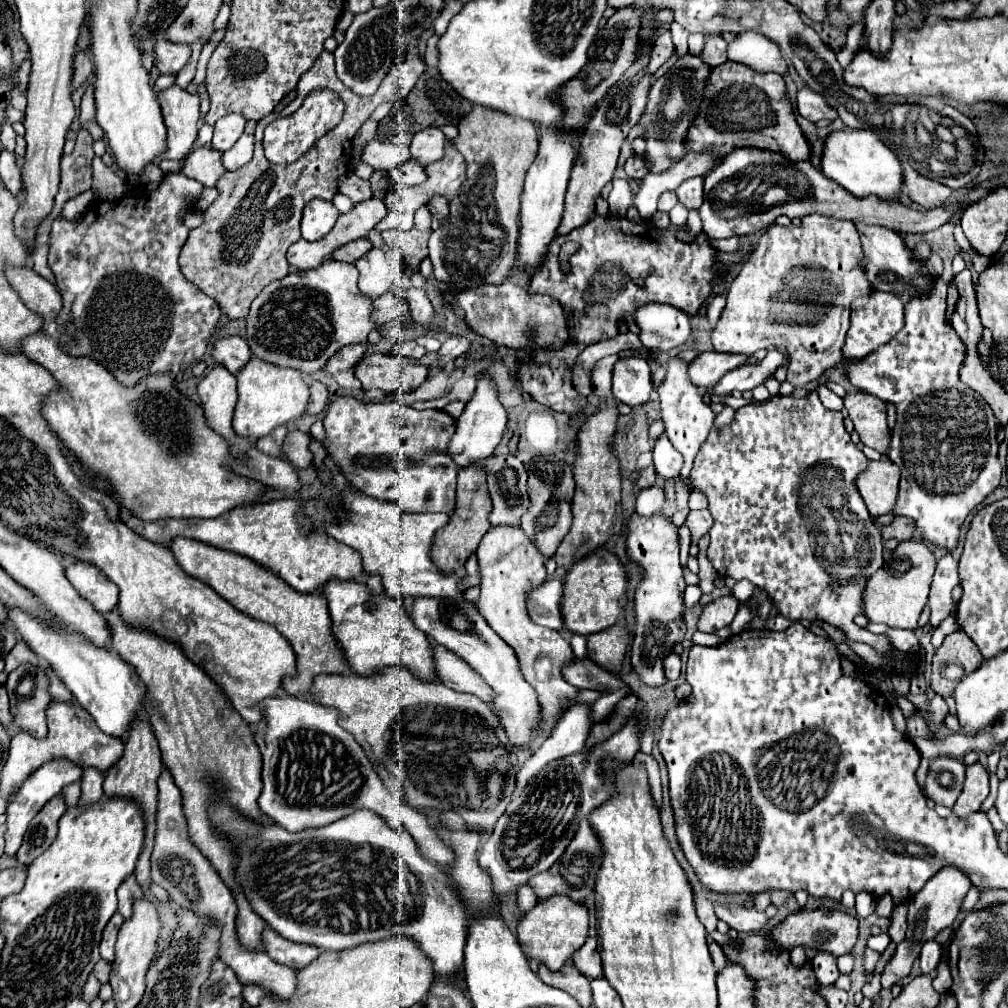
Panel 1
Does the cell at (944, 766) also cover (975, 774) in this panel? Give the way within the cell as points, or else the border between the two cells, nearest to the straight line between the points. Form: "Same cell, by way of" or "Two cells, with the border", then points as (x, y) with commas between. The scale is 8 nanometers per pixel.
Two cells, with the border (952, 809), (952, 807), (954, 807), (954, 805), (956, 804), (956, 801), (960, 798), (962, 789), (964, 788), (967, 767)

